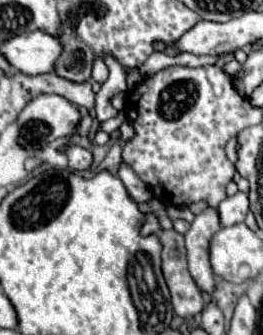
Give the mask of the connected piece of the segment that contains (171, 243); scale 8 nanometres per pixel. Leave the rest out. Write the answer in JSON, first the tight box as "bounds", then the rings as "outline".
{"bounds":[159,230,205,318],"outline":[[[163,230],[159,234],[159,240],[163,244],[161,270],[171,290],[171,304],[173,304],[175,314],[181,318],[199,314],[205,306],[205,300],[199,286],[195,284],[195,280],[191,278],[187,270],[183,236],[175,230]]]}

